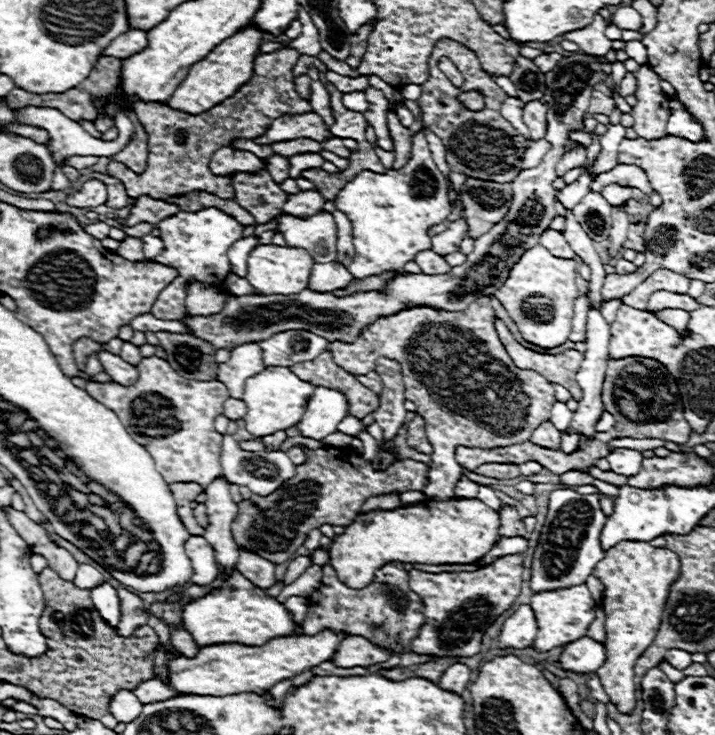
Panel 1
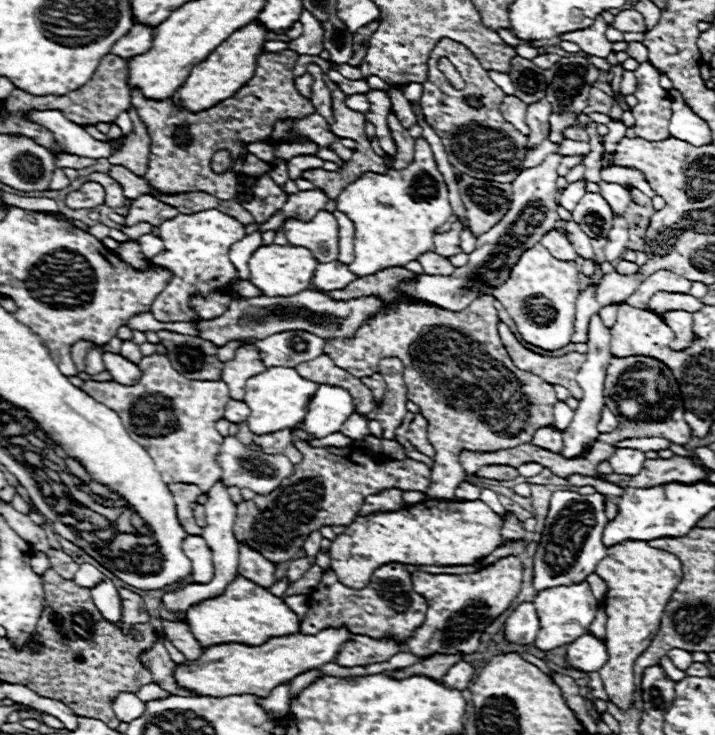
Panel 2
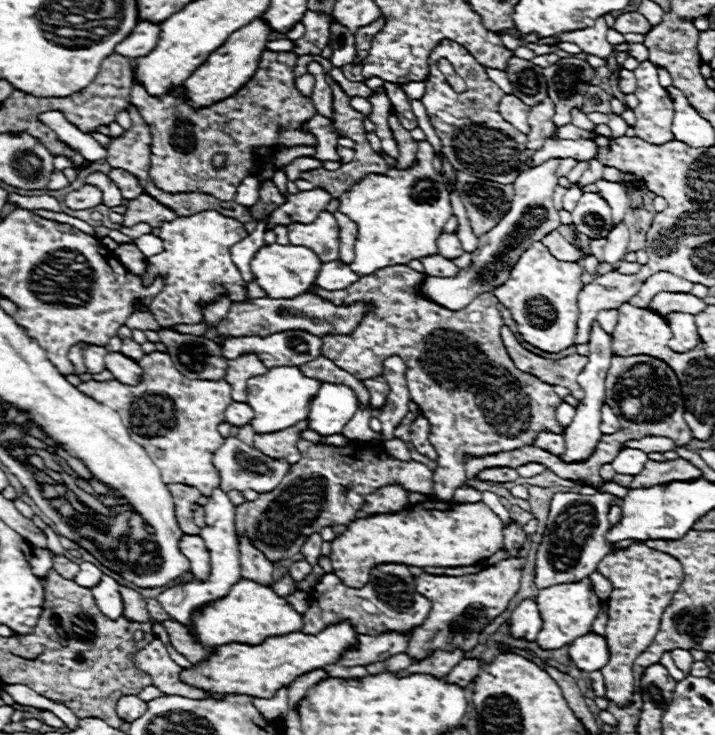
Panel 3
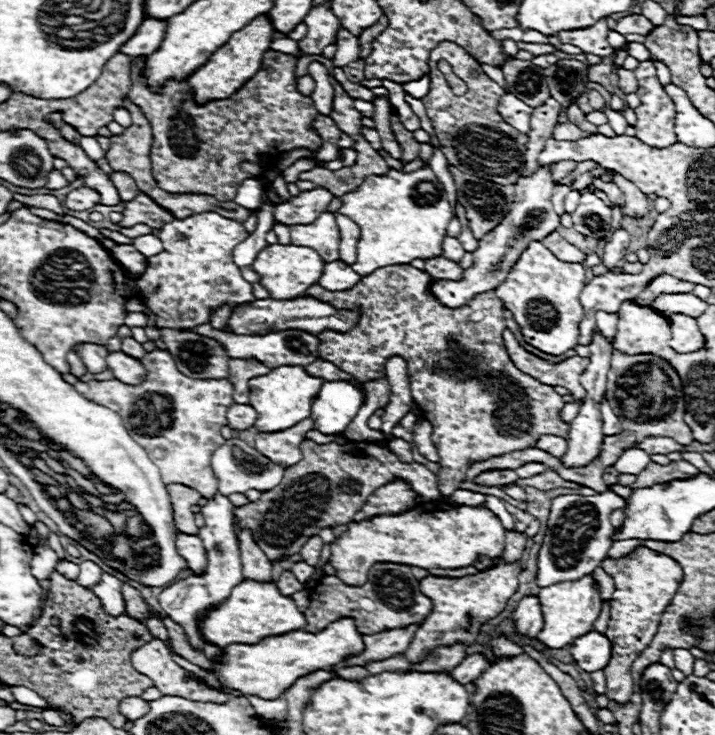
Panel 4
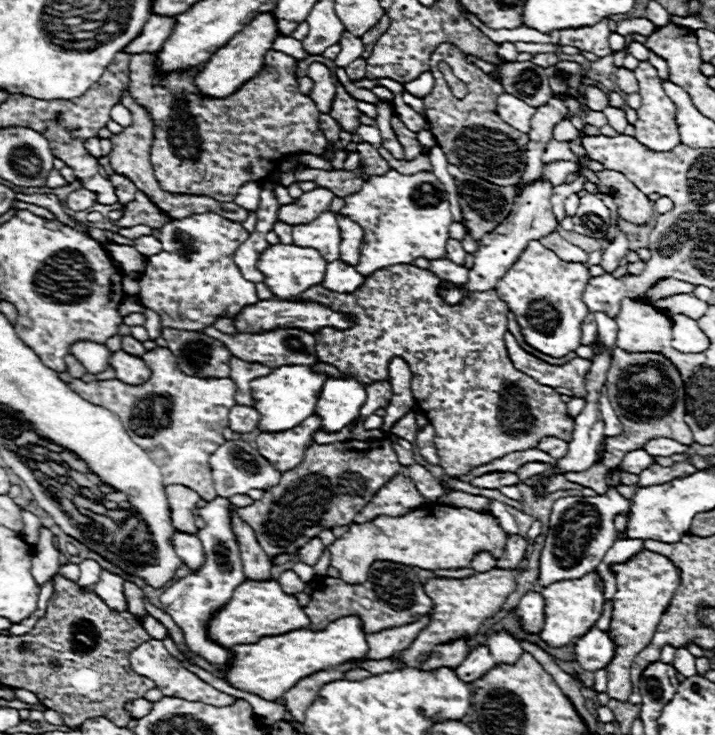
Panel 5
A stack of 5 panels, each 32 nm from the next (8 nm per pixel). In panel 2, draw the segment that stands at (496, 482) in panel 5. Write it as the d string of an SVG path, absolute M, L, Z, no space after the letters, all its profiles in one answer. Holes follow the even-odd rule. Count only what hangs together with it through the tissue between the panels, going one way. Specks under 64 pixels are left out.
M482 466L476 474L492 480L512 480L518 476L518 470L514 466Z

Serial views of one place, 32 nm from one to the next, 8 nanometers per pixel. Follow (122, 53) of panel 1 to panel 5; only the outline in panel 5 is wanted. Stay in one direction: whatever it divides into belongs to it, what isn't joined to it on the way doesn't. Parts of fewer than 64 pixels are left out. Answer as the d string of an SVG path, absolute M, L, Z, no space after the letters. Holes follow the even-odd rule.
M152 16L148 26L144 26L140 38L136 42L130 42L124 52L126 54L142 54L142 52L156 52L162 48L164 40L168 38L168 32L172 30L174 18L170 16Z

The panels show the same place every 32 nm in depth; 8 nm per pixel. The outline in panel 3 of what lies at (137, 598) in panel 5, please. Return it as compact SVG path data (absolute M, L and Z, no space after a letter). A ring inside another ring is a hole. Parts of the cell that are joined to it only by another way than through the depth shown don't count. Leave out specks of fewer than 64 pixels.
M122 586L120 594L124 600L124 614L122 614L124 618L128 618L132 622L148 622L150 620L148 610L146 610L146 602L136 590Z

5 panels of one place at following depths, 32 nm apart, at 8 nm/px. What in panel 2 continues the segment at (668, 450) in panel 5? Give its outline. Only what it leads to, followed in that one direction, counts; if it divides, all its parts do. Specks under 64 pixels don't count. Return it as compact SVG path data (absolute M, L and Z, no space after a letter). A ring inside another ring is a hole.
M626 438L626 440L616 442L618 448L632 448L632 450L642 450L642 452L664 450L664 448L668 448L668 444L670 442L664 438Z

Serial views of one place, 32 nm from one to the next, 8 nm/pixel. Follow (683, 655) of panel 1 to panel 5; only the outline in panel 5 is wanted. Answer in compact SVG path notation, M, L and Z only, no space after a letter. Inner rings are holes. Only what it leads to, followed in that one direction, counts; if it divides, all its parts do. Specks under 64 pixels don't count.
M676 648L674 654L674 668L682 674L682 676L696 676L696 658L686 650L686 648Z

